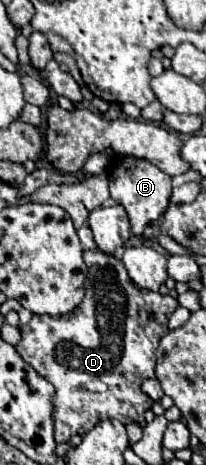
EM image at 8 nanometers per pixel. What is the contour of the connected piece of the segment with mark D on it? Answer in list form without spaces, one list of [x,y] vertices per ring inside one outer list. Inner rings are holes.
[[[86,250],[82,254],[86,264],[86,280],[84,280],[84,300],[64,316],[48,316],[48,314],[34,314],[28,324],[20,326],[22,340],[16,346],[16,352],[22,356],[26,364],[30,364],[42,378],[46,378],[54,386],[52,396],[52,420],[54,420],[54,440],[56,444],[68,442],[74,434],[84,436],[90,432],[96,422],[106,418],[116,418],[122,424],[136,422],[142,428],[146,426],[144,412],[152,408],[152,398],[146,396],[140,386],[146,378],[154,376],[156,366],[156,348],[160,338],[168,332],[168,318],[178,308],[178,302],[170,296],[162,296],[158,292],[140,290],[130,282],[122,260],[102,250]],[[148,312],[154,314],[154,320],[148,318]]]

